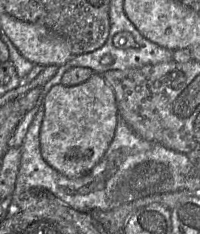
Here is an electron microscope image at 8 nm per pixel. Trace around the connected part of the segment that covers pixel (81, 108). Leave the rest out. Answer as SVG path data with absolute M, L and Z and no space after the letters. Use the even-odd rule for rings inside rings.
M98 73L77 85L59 83L45 95L43 108L39 141L44 160L67 177L89 172L104 156L115 132L118 109L111 86Z

